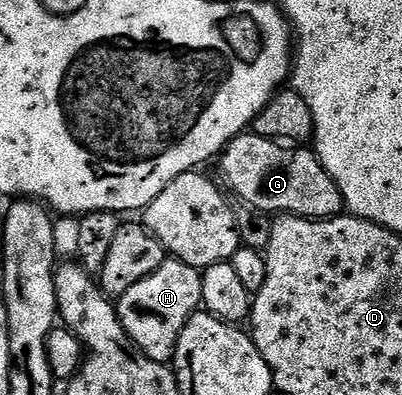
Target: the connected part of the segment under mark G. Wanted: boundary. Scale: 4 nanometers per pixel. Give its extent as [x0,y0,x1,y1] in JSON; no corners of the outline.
[219,132,345,218]

